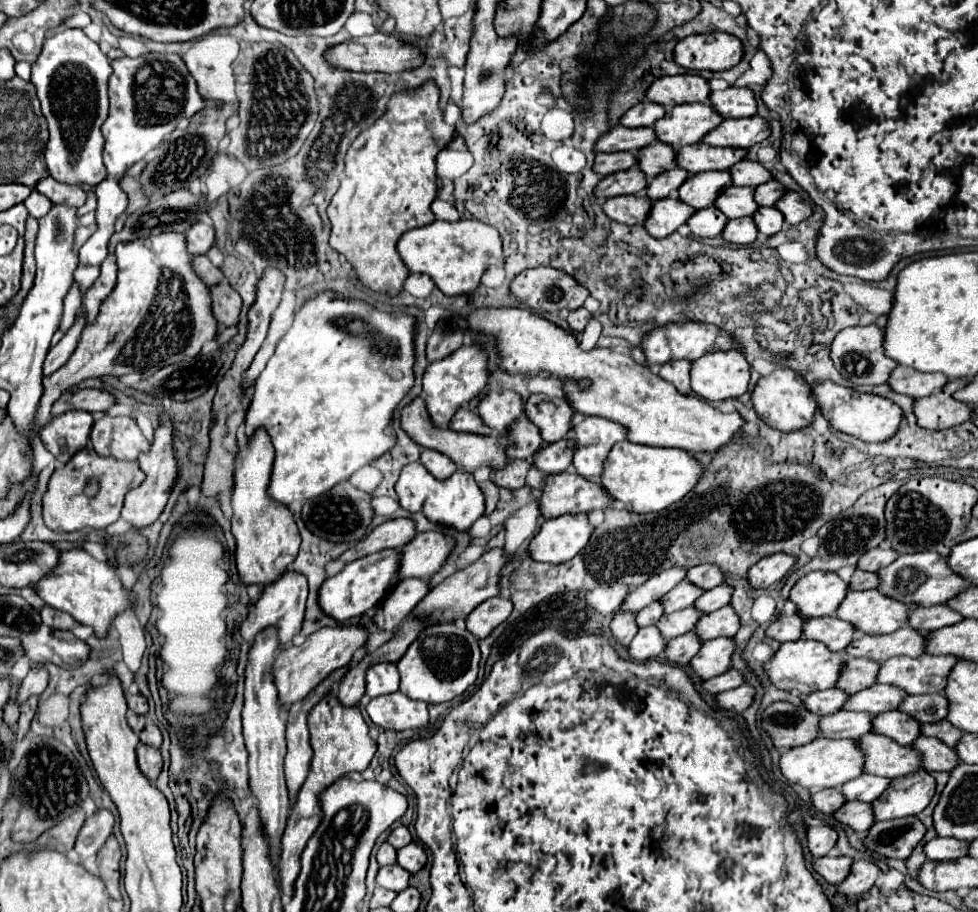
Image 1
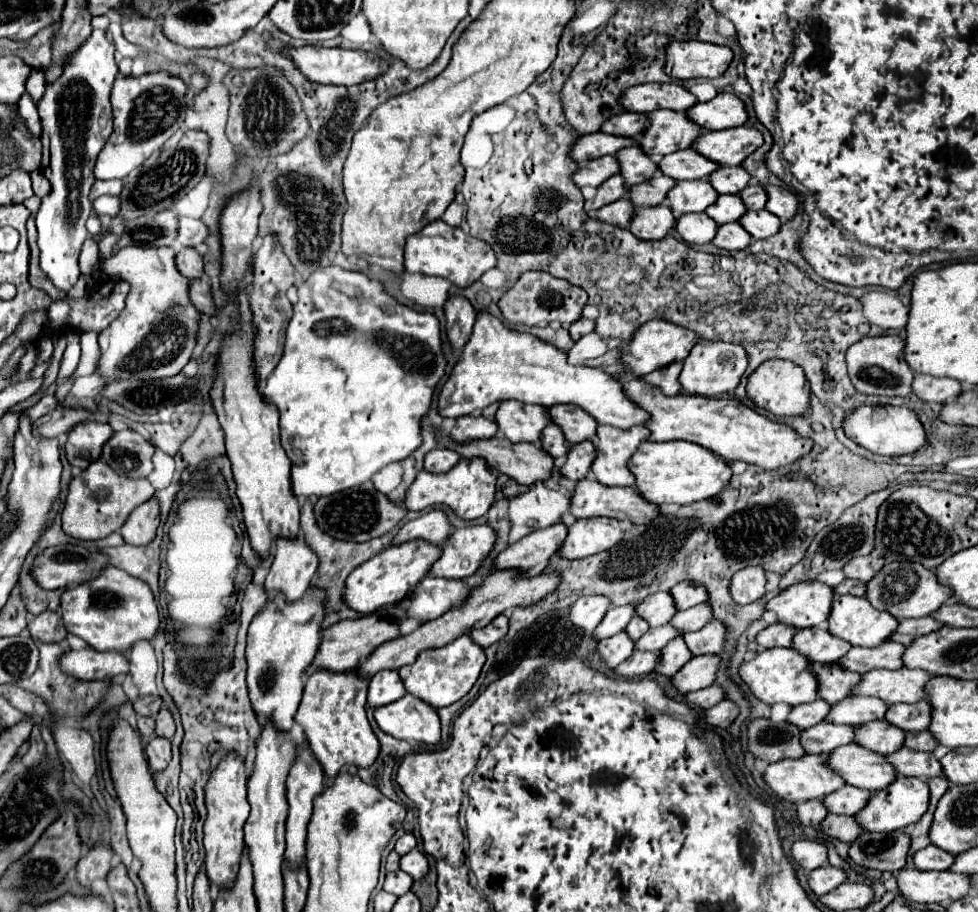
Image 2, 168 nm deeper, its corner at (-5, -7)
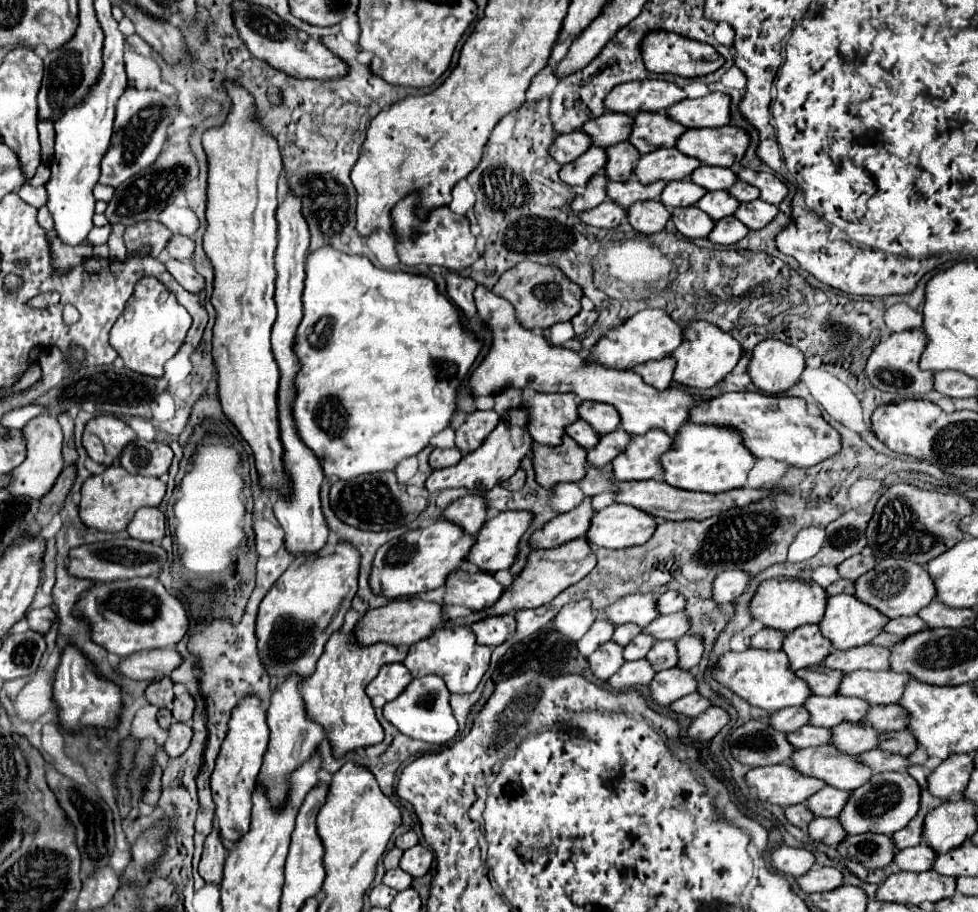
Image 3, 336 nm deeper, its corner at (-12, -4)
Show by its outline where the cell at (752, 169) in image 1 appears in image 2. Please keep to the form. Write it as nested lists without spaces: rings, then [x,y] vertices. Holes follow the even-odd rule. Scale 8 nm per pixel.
[[[743,166],[735,168],[719,168],[711,174],[711,184],[719,194],[739,194],[751,182],[751,174]]]

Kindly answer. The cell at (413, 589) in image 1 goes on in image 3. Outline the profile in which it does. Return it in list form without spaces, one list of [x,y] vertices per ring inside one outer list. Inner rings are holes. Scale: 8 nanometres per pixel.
[[[458,569],[448,577],[446,585],[448,585],[448,593],[444,597],[446,605],[464,605],[474,611],[492,607],[504,593],[504,587],[494,579],[494,575],[486,571],[470,575]]]

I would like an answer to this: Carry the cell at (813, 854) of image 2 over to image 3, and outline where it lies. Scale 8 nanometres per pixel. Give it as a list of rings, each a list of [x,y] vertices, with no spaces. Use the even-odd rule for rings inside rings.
[[[778,847],[772,857],[770,857],[770,865],[772,869],[776,869],[782,875],[792,875],[792,877],[800,877],[804,875],[812,865],[814,865],[814,855],[806,849],[796,849],[796,847]]]

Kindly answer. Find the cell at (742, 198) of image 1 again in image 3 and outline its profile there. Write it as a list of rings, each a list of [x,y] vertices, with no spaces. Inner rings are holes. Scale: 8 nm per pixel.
[[[712,191],[712,193],[706,193],[696,205],[704,213],[708,213],[712,217],[712,221],[718,221],[722,217],[734,215],[734,211],[738,209],[740,203],[726,191]]]

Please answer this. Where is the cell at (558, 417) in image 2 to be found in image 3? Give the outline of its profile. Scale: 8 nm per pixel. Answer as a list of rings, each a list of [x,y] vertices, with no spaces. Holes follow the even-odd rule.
[[[582,401],[580,405],[580,417],[588,421],[600,435],[606,435],[620,425],[620,415],[616,407],[610,407],[608,403],[598,401]]]

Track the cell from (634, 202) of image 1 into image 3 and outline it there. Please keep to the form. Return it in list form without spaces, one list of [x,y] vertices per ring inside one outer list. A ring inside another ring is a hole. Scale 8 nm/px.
[[[608,199],[590,211],[582,211],[578,217],[586,225],[600,227],[600,229],[612,229],[612,227],[620,225],[620,221],[626,217],[626,211]]]

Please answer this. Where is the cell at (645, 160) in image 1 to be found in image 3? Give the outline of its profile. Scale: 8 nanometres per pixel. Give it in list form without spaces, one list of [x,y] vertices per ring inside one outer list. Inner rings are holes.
[[[622,141],[614,147],[606,147],[606,167],[604,175],[608,181],[622,181],[630,179],[634,165],[638,163],[640,153],[632,147],[630,141]]]

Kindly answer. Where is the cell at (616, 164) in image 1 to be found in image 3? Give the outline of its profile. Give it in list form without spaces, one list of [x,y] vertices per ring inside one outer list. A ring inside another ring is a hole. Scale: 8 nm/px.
[[[590,147],[590,151],[586,151],[586,155],[578,157],[574,163],[562,165],[558,175],[570,187],[584,187],[594,173],[604,169],[604,165],[606,165],[604,149],[602,147]]]

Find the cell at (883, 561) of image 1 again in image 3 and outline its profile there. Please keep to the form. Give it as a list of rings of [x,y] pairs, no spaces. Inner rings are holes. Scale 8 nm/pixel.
[[[865,547],[860,555],[854,555],[838,565],[838,575],[850,581],[856,581],[860,575],[870,571],[874,567],[874,551],[870,547]]]

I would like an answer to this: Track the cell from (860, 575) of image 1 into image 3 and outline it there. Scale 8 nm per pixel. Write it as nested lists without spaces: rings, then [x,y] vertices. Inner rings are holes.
[[[838,579],[834,581],[828,589],[826,589],[828,597],[830,595],[840,595],[840,593],[848,593],[848,595],[854,595],[854,583],[848,581],[848,579]]]

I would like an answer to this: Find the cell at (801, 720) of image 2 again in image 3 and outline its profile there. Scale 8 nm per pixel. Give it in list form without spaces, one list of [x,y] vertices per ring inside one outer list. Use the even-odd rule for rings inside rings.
[[[786,707],[782,711],[774,711],[768,717],[770,727],[774,727],[776,731],[782,733],[790,733],[800,729],[802,725],[808,723],[808,711],[804,707]]]

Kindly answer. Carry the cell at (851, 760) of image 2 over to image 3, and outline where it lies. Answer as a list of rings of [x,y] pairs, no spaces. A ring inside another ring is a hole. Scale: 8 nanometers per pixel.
[[[834,745],[798,749],[792,757],[792,767],[800,775],[816,777],[842,791],[854,791],[862,783],[868,783],[872,775],[870,767],[858,763],[854,755],[842,755]]]

